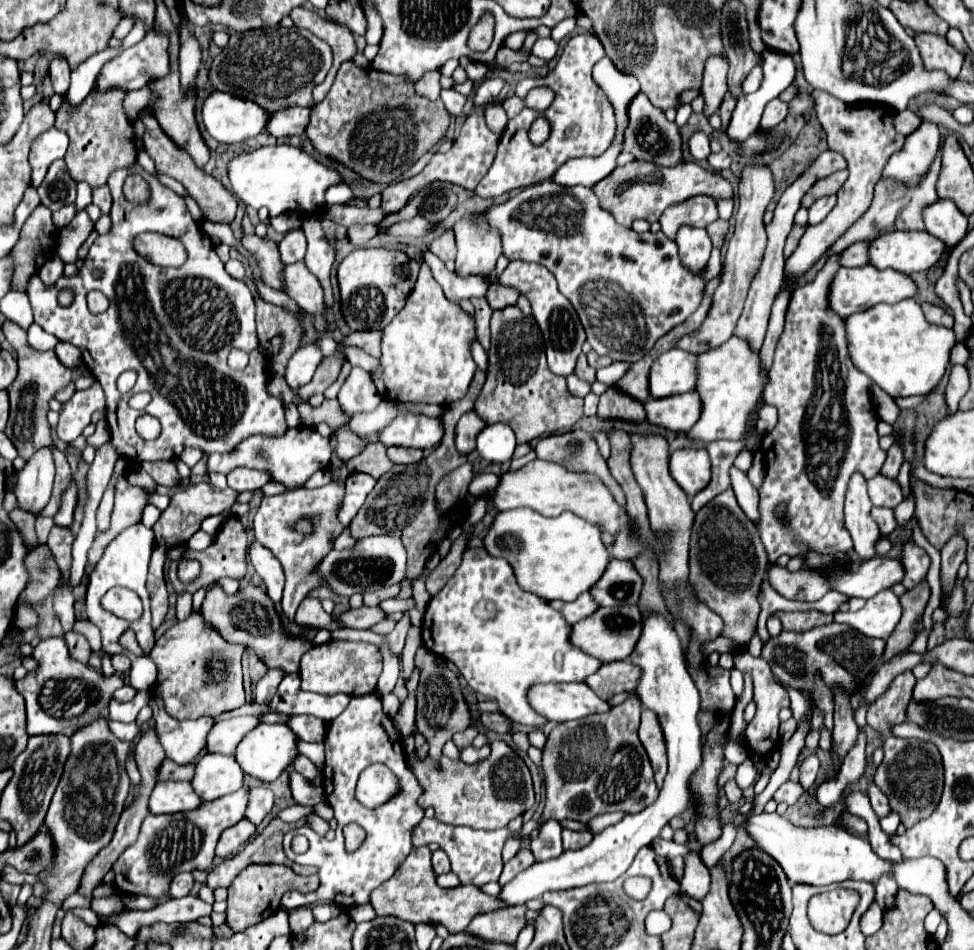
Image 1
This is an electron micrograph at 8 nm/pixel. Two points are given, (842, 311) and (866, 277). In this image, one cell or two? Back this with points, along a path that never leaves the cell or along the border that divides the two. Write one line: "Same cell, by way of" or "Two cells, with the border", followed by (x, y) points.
Same cell, by way of (859, 298)

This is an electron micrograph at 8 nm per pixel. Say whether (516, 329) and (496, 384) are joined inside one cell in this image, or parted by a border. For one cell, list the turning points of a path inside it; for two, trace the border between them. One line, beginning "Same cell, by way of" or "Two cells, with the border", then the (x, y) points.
Same cell, by way of (510, 357)

